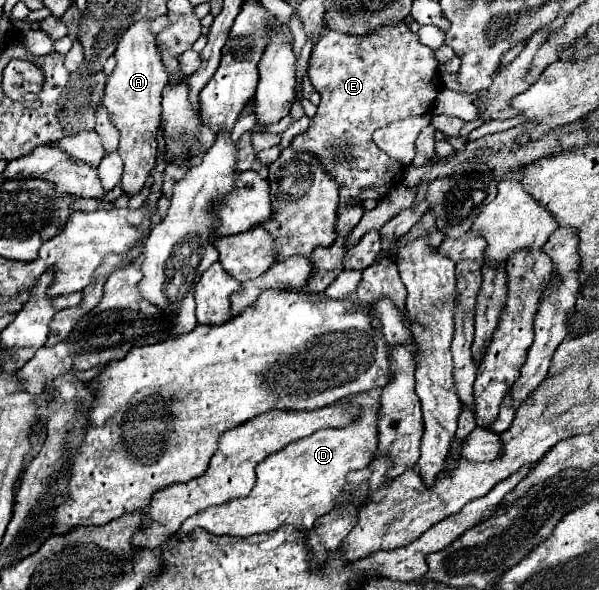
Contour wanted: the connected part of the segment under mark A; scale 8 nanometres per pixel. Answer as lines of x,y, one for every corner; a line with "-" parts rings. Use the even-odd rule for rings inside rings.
147,20
137,22
119,40
115,50
117,66
111,72
103,96
103,106
107,108
113,126
119,130
119,156
125,162
121,190
127,196
135,196
145,188
149,172
155,166
157,156
157,128
161,124
161,92
169,82
167,68
161,62
161,54
155,48
155,34
149,32

